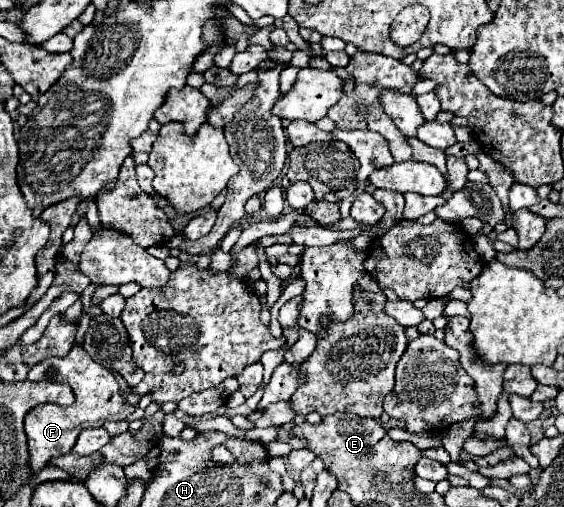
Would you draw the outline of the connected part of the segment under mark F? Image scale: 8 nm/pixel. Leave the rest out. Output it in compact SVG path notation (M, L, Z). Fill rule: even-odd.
M72 345L72 349L64 357L48 357L40 361L40 365L34 365L28 373L30 381L40 381L48 379L54 383L68 383L76 395L74 405L62 407L62 405L40 405L34 407L24 421L26 437L28 437L28 449L32 455L32 469L36 473L54 457L60 457L64 453L72 451L72 445L76 443L78 435L82 429L92 429L92 427L102 427L104 421L118 421L126 419L128 415L134 413L134 407L126 407L126 399L120 395L120 385L116 377L92 361L88 353L80 345Z

